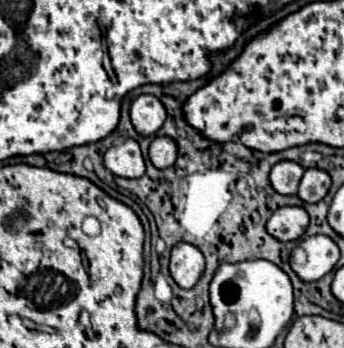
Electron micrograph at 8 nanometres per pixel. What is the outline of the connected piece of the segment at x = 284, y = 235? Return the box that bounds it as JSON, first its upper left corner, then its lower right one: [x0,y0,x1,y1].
[267,206,309,242]

